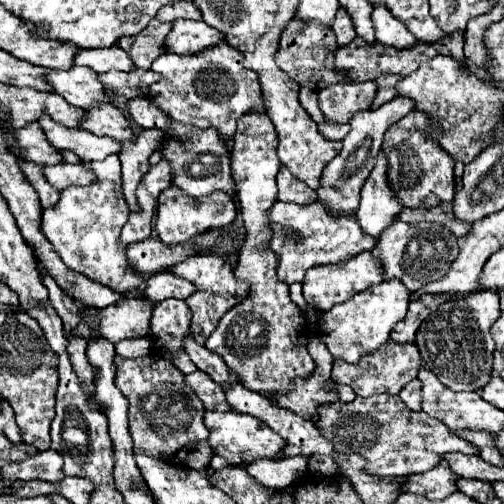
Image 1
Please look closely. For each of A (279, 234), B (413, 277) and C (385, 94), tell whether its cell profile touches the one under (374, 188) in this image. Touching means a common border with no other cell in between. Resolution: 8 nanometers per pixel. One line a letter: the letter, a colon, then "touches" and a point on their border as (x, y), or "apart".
A: touches (362, 230)
B: touches (384, 229)
C: apart

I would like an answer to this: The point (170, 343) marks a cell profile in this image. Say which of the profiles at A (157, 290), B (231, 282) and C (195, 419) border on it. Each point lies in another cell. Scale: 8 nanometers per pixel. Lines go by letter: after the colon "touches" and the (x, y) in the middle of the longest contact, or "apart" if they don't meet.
A: touches (170, 298)
B: touches (190, 313)
C: touches (170, 361)

